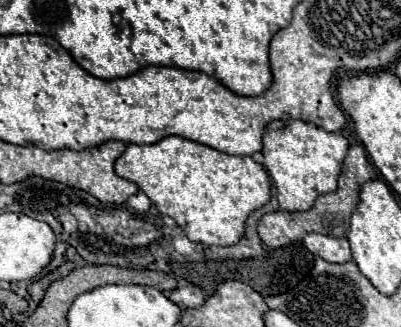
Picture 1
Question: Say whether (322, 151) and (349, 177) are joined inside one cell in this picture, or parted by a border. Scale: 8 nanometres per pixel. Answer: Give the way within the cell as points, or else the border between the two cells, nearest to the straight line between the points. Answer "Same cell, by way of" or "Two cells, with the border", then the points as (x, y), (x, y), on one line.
Two cells, with the border (281, 209), (288, 212), (306, 211), (314, 205), (318, 196), (334, 192), (337, 188), (342, 162), (351, 143)

